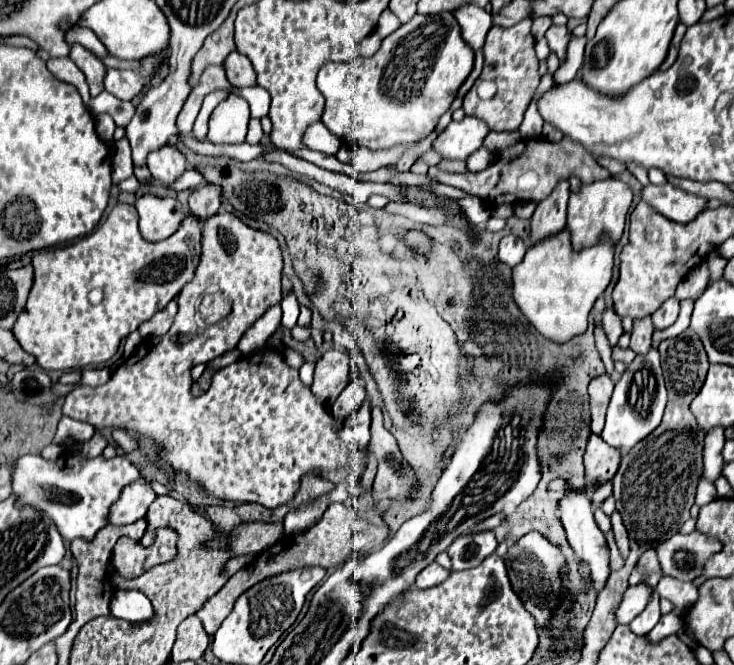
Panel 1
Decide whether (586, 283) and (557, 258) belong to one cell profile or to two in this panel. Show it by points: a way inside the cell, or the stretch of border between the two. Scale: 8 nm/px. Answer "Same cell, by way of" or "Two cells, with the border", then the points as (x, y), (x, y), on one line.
Same cell, by way of (571, 271)

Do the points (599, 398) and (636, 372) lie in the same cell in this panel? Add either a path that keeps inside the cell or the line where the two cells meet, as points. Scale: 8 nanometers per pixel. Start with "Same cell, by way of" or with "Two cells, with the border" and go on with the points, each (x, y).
Two cells, with the border (601, 434), (605, 426), (607, 409), (615, 388), (615, 380)

